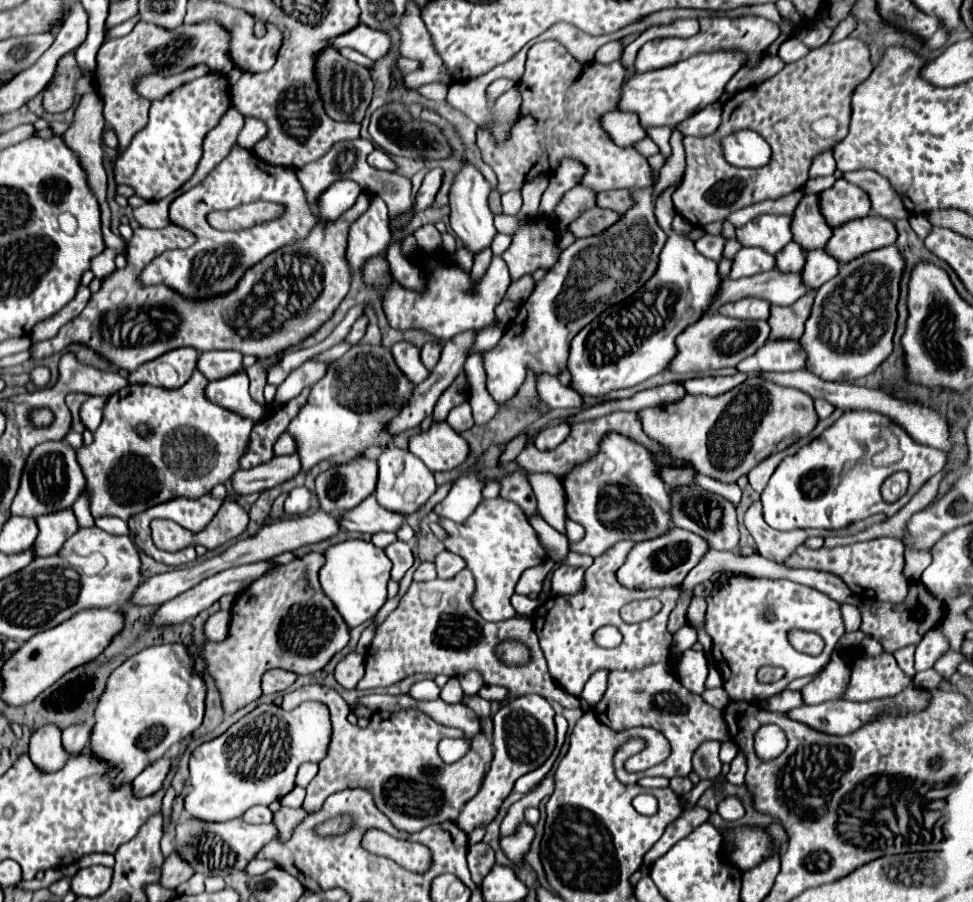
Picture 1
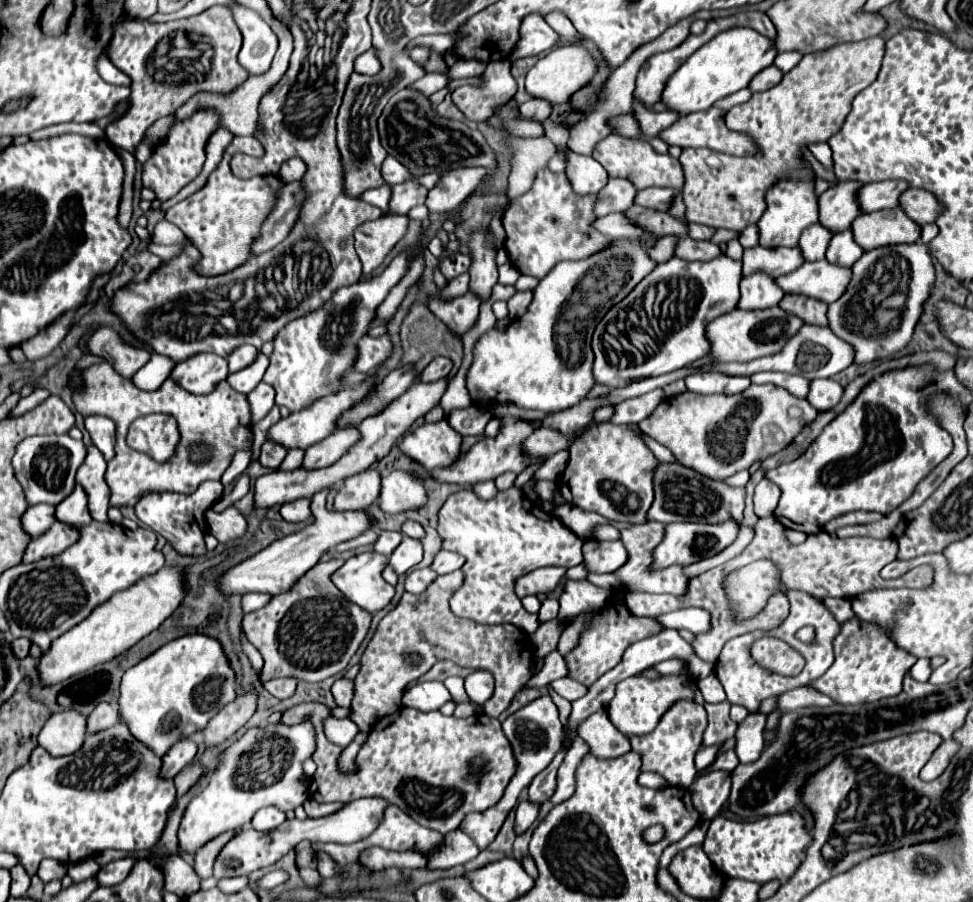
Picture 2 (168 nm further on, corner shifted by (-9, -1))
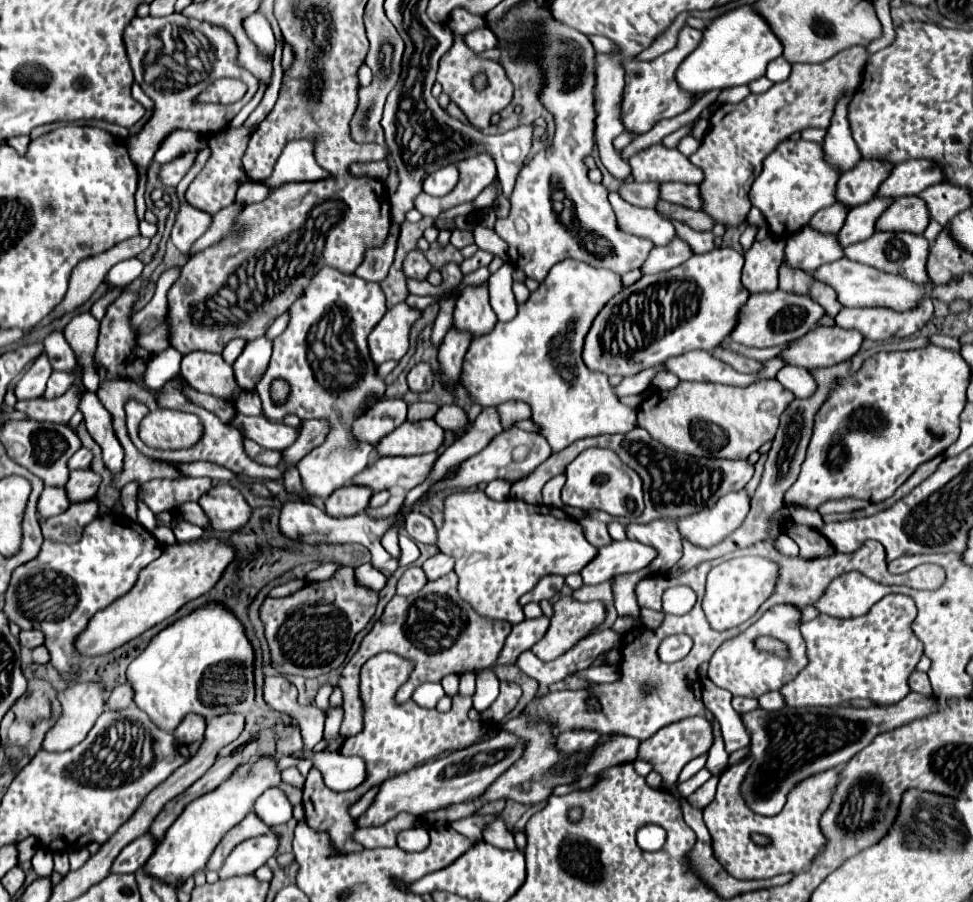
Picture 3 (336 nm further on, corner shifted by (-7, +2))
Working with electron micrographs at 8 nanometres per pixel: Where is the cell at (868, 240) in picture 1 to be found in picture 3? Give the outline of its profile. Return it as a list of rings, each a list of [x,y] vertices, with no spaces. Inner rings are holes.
[[[905,196],[891,202],[891,208],[875,222],[875,232],[911,232],[923,234],[929,224],[929,212],[921,198]]]

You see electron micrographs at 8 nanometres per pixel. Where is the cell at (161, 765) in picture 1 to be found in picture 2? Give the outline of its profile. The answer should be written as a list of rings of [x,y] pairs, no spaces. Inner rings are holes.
[[[179,739],[165,755],[163,755],[163,769],[161,775],[163,777],[175,777],[185,765],[189,765],[193,761],[197,753],[197,743],[193,739]]]

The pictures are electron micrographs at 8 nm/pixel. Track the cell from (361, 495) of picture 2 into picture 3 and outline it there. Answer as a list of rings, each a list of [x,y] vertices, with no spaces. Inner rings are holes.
[[[347,484],[343,488],[337,488],[327,500],[325,500],[325,510],[333,518],[343,518],[343,516],[357,516],[361,514],[371,498],[373,490],[367,486],[359,484]]]

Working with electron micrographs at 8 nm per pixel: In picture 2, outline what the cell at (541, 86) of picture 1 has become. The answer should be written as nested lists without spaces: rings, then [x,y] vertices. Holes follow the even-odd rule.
[[[607,137],[597,143],[597,147],[593,151],[593,159],[597,159],[607,169],[609,177],[625,177],[637,189],[671,187],[671,189],[679,191],[683,187],[683,169],[681,169],[679,159],[657,153],[645,139],[635,141],[635,139],[625,139],[625,137]]]

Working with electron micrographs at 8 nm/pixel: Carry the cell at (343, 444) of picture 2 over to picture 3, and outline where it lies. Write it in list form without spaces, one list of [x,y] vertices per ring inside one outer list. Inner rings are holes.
[[[379,400],[351,426],[351,436],[367,444],[379,444],[389,432],[399,428],[407,418],[407,404],[403,400]]]

